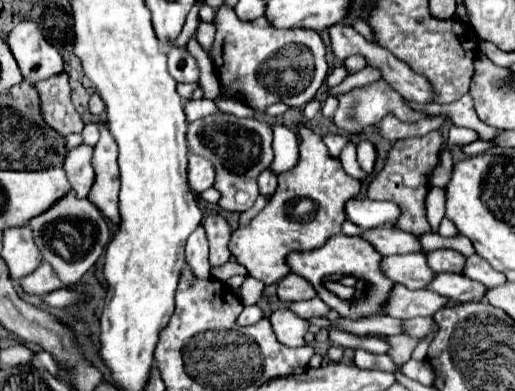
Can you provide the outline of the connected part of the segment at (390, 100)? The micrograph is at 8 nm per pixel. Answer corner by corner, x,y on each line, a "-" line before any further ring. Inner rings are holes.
379,79
379,81
375,81
375,83
369,83
369,85
365,85
365,87
355,87
355,89
351,89
349,93
341,93
341,95
337,95
337,101
339,101
339,105
337,105
337,109
335,109
331,121
333,121
339,129
347,131
349,135
363,133
367,127
377,125
389,111
391,111
393,115
397,115
401,121
419,121
419,119
423,119
423,117
429,117
429,115
425,115
425,113
421,113
421,111
411,109
411,107
407,105
407,101
405,101
393,87
389,87
389,83
383,81
383,79

